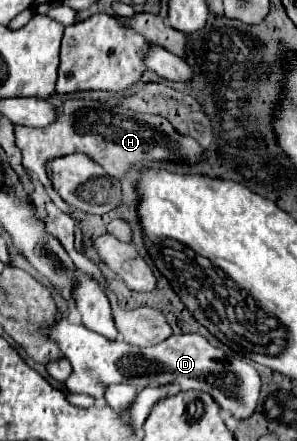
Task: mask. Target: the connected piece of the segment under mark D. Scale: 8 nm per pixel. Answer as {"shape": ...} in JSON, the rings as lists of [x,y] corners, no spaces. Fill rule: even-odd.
{"shape":[[[65,317],[39,329],[51,339],[65,359],[69,359],[73,373],[65,381],[69,393],[85,393],[103,401],[103,387],[109,383],[129,383],[135,387],[151,385],[175,385],[179,391],[203,391],[209,393],[219,407],[227,407],[233,417],[243,419],[255,411],[261,381],[253,362],[234,354],[227,355],[220,347],[213,347],[205,337],[197,333],[171,335],[155,347],[133,347],[125,341],[107,341],[97,333],[91,333],[83,325],[73,325]]]}

